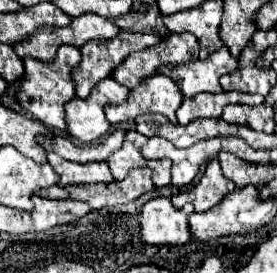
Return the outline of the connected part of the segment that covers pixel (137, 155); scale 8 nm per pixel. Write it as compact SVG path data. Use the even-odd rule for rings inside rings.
M131 130L131 132L127 132L127 142L123 142L121 150L117 150L115 154L111 154L111 158L107 158L111 174L117 180L123 180L131 170L147 166L147 160L141 154L141 148L147 140L149 140L147 136Z

